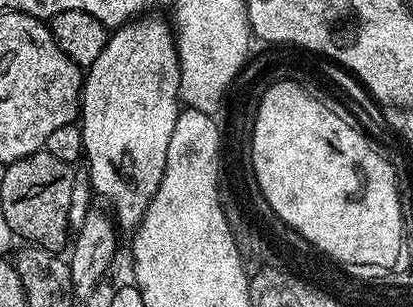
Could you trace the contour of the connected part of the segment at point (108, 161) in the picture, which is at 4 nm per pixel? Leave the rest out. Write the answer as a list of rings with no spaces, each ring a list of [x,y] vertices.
[[[143,16],[134,17],[125,23],[124,26],[116,27],[110,33],[107,44],[103,48],[103,52],[99,52],[99,56],[87,67],[87,73],[83,78],[81,87],[81,109],[79,111],[79,125],[81,128],[81,136],[86,146],[85,158],[91,164],[88,165],[89,178],[93,181],[94,189],[107,192],[116,208],[116,219],[122,227],[135,228],[141,223],[141,217],[147,212],[147,208],[151,204],[151,200],[155,196],[155,192],[159,188],[162,180],[162,174],[165,171],[167,162],[167,144],[171,144],[171,132],[175,132],[175,120],[180,116],[183,103],[181,101],[181,93],[179,92],[179,76],[181,75],[181,61],[177,55],[177,40],[174,31],[161,18],[141,18]]]

